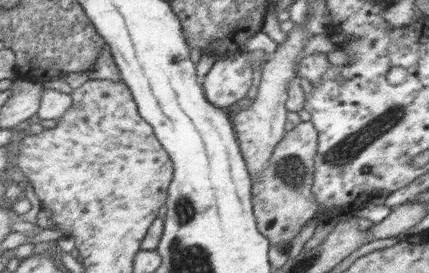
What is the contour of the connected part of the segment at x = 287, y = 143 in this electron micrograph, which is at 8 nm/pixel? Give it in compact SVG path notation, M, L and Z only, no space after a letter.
M311 120L300 122L274 148L273 156L257 179L252 180L253 212L260 233L280 249L288 249L306 221L317 216L319 203L311 192L318 132Z

